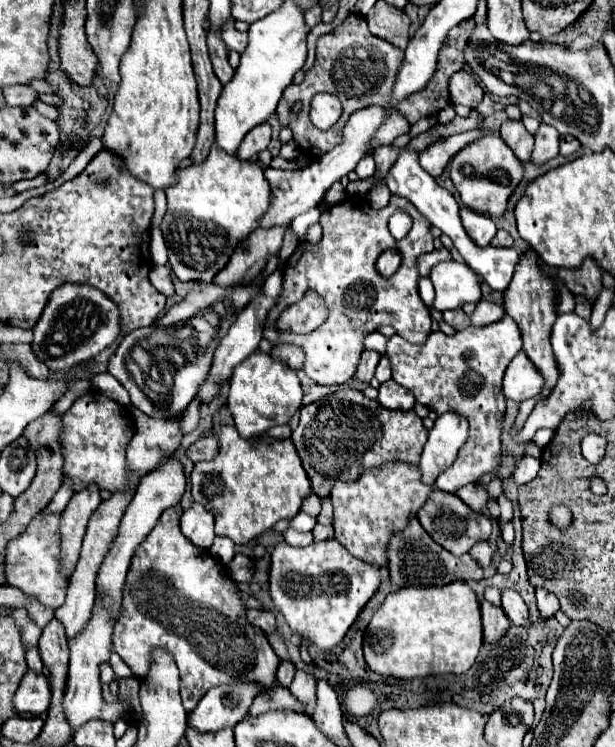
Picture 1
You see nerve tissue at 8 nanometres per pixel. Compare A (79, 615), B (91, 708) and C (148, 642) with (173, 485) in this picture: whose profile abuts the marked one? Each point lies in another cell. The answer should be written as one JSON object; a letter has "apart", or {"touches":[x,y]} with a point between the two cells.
{"A":{"touches":[111,543]},"B":{"touches":[105,606]},"C":{"touches":[133,555]}}

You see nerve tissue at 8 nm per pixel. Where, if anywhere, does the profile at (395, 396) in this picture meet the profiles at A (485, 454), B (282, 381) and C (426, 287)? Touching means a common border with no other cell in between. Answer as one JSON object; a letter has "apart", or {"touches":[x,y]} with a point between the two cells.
{"A":{"touches":[405,388]},"B":"apart","C":"apart"}

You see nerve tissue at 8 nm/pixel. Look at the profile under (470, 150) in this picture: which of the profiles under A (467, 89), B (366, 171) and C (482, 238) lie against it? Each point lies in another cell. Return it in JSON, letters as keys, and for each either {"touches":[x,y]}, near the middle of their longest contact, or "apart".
{"A":"apart","B":"apart","C":{"touches":[475,211]}}

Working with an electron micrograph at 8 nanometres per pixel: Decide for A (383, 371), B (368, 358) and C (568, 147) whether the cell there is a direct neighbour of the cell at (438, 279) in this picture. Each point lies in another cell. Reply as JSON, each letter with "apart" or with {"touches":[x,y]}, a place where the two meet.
{"A":"apart","B":"apart","C":"apart"}

